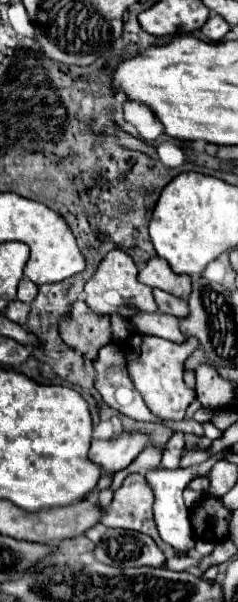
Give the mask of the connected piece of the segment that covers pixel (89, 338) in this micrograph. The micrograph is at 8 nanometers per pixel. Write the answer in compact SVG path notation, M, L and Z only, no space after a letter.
M76 300L70 304L70 312L60 320L60 336L68 346L82 352L84 358L94 360L98 348L112 340L110 318L90 312L82 300Z

